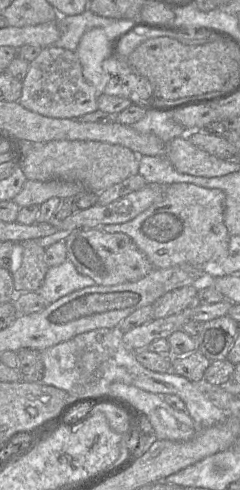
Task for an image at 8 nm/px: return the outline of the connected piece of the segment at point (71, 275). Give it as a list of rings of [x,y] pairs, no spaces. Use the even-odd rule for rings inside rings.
[[[66,260],[48,268],[43,283],[36,292],[49,303],[53,303],[73,291],[95,284],[90,277],[81,275],[71,261]]]

